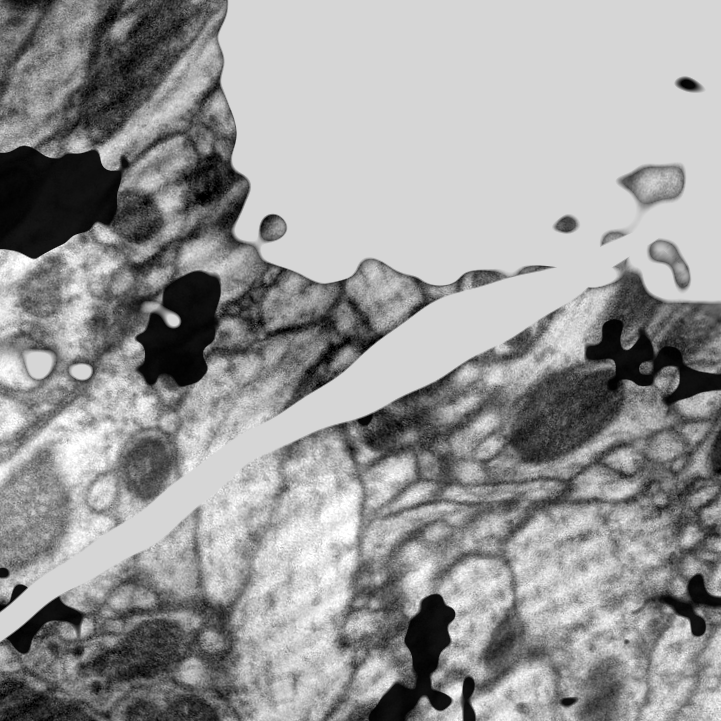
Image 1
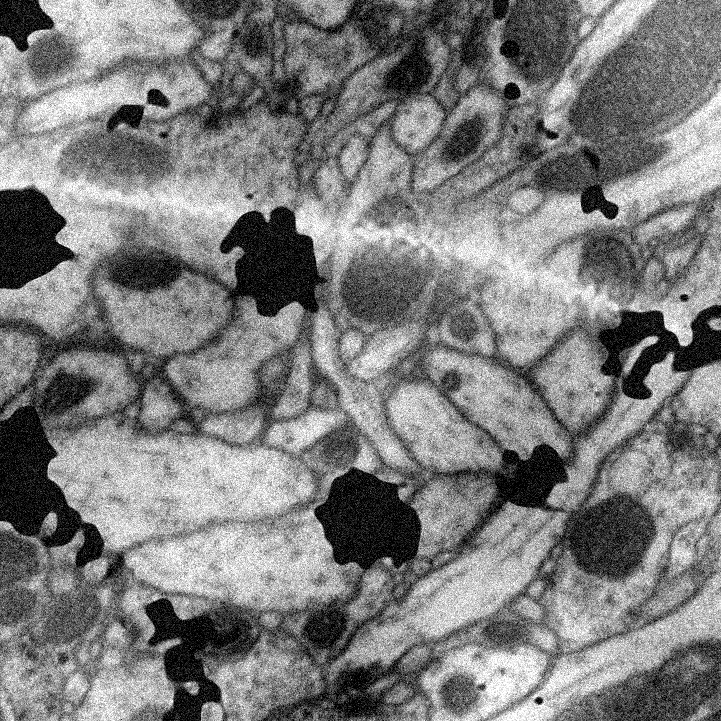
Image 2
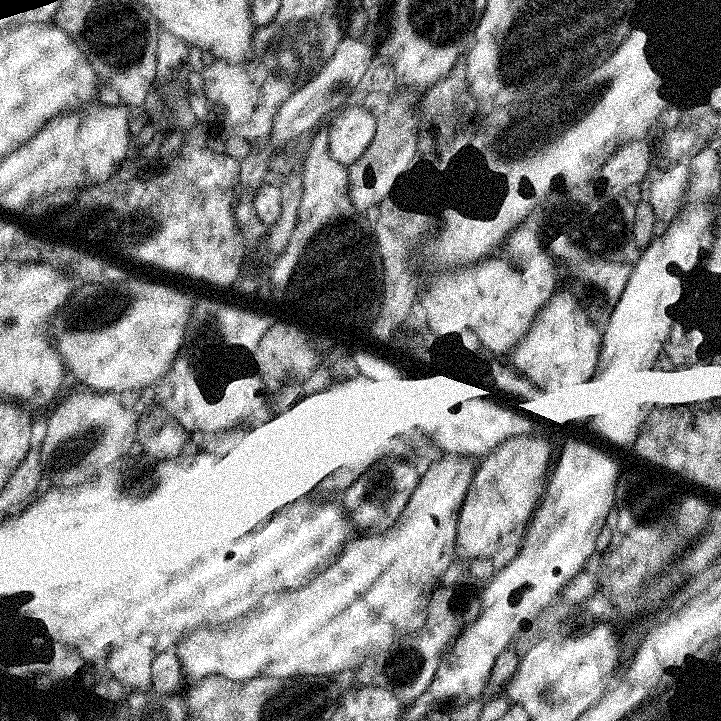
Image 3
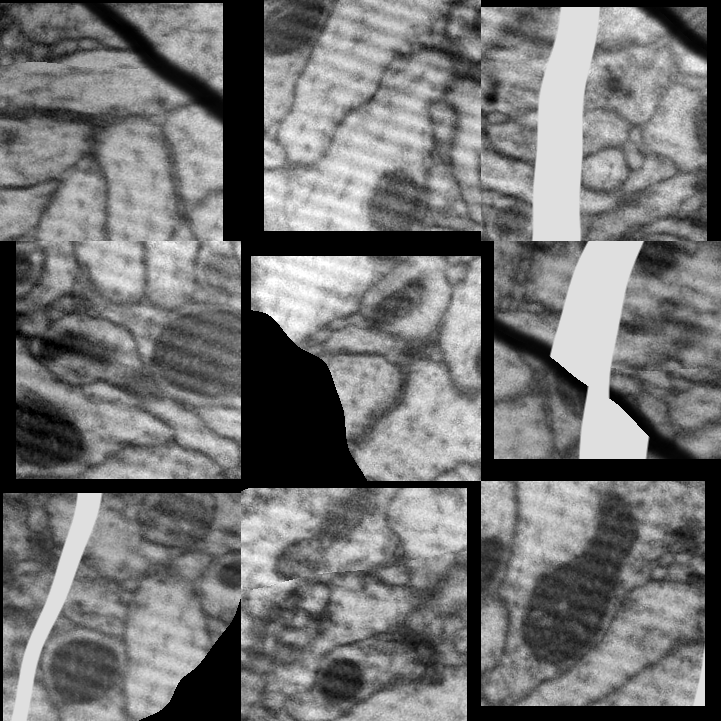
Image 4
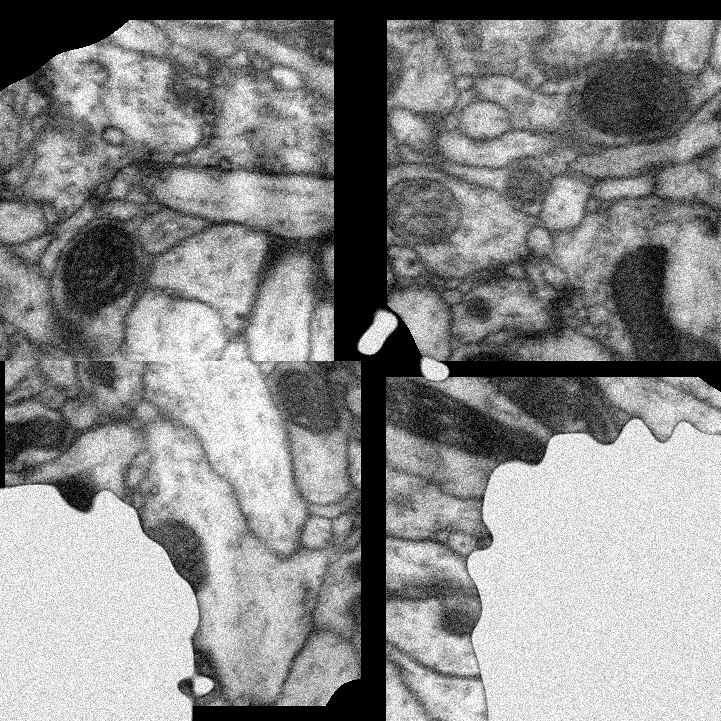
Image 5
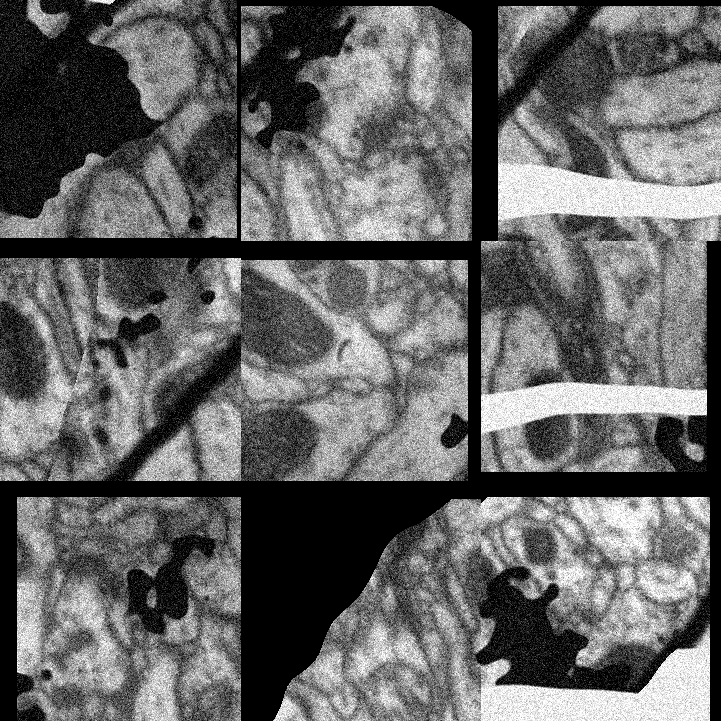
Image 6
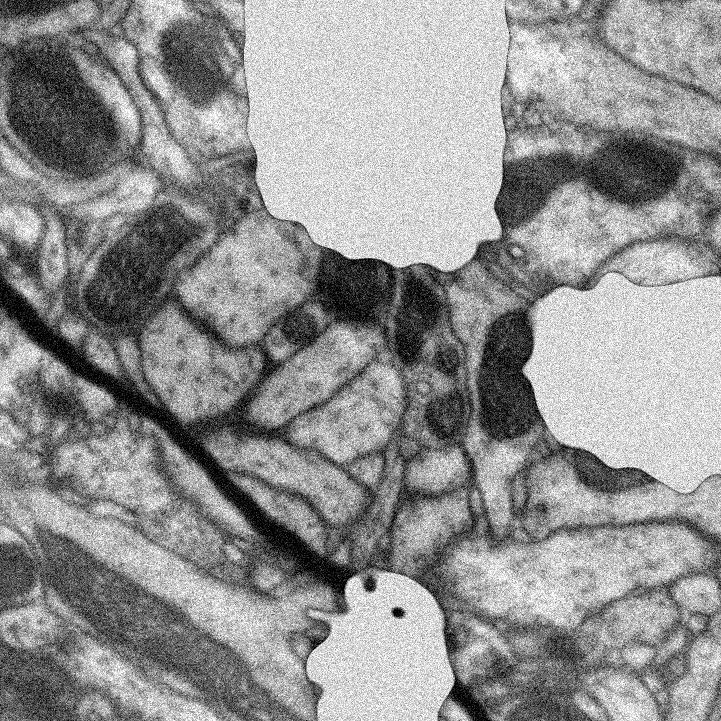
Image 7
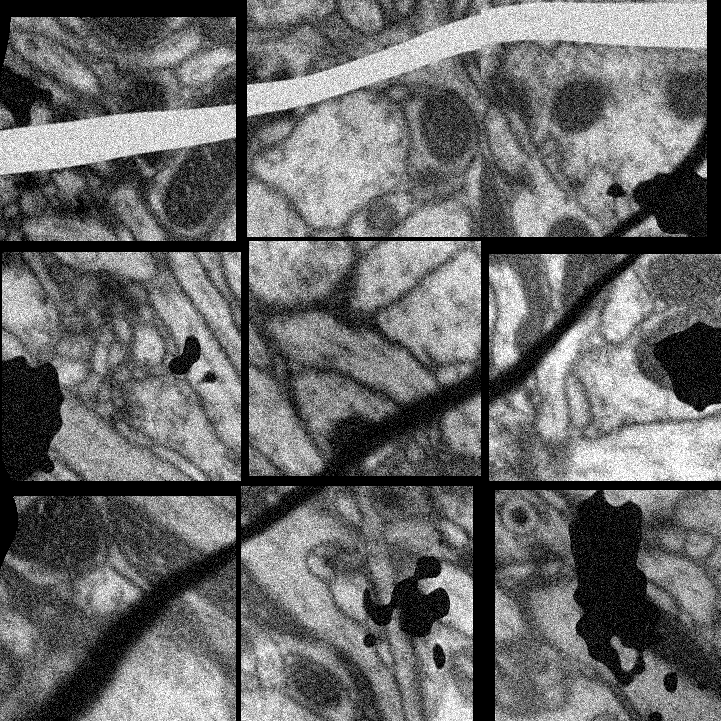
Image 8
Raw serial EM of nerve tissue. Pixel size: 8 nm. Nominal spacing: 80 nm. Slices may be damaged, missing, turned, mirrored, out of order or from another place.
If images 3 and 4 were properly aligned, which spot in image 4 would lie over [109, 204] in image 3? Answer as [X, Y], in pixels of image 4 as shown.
[619, 575]

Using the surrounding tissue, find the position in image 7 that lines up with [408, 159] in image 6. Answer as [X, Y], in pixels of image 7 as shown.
[58, 455]

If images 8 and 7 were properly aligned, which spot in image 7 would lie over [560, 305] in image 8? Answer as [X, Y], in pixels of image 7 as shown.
[479, 386]

